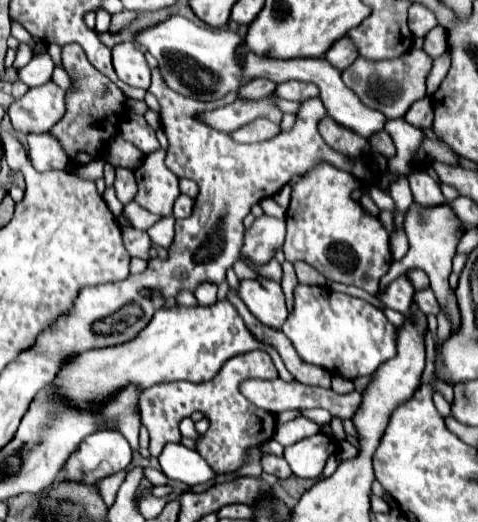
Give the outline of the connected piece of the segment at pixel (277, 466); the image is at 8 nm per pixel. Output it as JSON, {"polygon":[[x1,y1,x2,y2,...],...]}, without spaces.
{"polygon":[[263,456,263,458,261,458,261,464,263,464,263,472,273,474,273,476,277,476,277,478,281,478,281,480,291,476,291,468,289,468,289,464,287,464,283,458]]}

